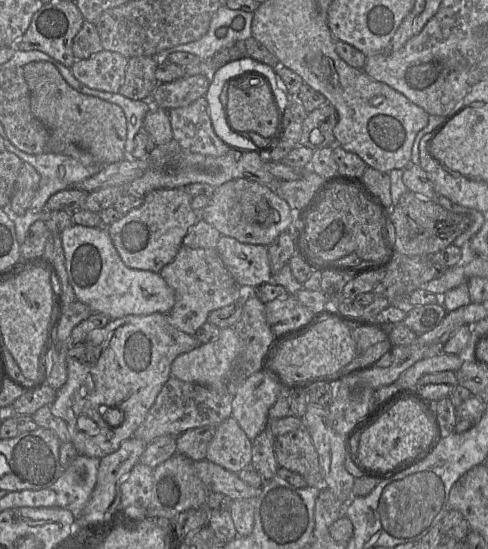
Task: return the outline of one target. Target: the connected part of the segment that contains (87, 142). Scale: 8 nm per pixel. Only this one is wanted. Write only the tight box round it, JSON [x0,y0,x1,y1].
[23,62,126,165]

